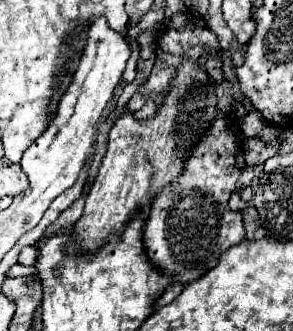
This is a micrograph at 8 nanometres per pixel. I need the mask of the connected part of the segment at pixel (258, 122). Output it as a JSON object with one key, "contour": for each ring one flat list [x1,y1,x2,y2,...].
{"contour":[[252,109,252,111,246,115,246,119,244,119,244,123,240,125,240,129,242,129,242,133,244,133,246,137,258,137,260,131,264,129,264,125,266,125,266,121,264,121,262,113,256,111,256,109]]}

